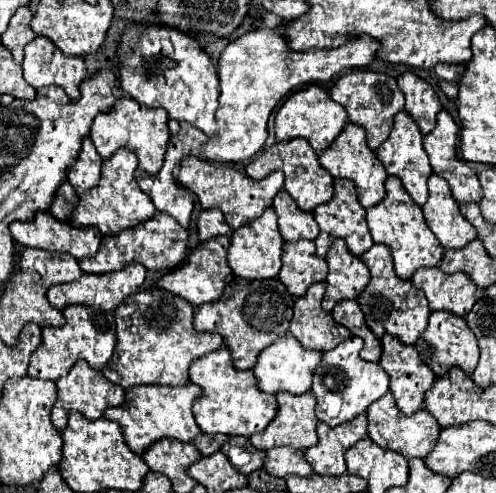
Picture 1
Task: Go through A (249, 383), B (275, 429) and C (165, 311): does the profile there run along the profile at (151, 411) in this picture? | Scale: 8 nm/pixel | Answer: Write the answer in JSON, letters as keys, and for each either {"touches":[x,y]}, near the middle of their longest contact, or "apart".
{"A":{"touches":[193,403]},"B":"apart","C":{"touches":[157,384]}}

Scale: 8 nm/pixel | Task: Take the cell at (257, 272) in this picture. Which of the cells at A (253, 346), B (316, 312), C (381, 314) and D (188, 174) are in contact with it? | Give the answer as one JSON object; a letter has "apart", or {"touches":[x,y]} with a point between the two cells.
{"A":{"touches":[255,279]},"B":"apart","C":"apart","D":{"touches":[252,219]}}

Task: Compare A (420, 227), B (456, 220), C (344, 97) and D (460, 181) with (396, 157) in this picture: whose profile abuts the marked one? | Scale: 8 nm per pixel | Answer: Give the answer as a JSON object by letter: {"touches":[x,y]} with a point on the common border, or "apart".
{"A":{"touches":[405,190]},"B":{"touches":[427,189]},"C":{"touches":[390,130]},"D":{"touches":[426,154]}}

